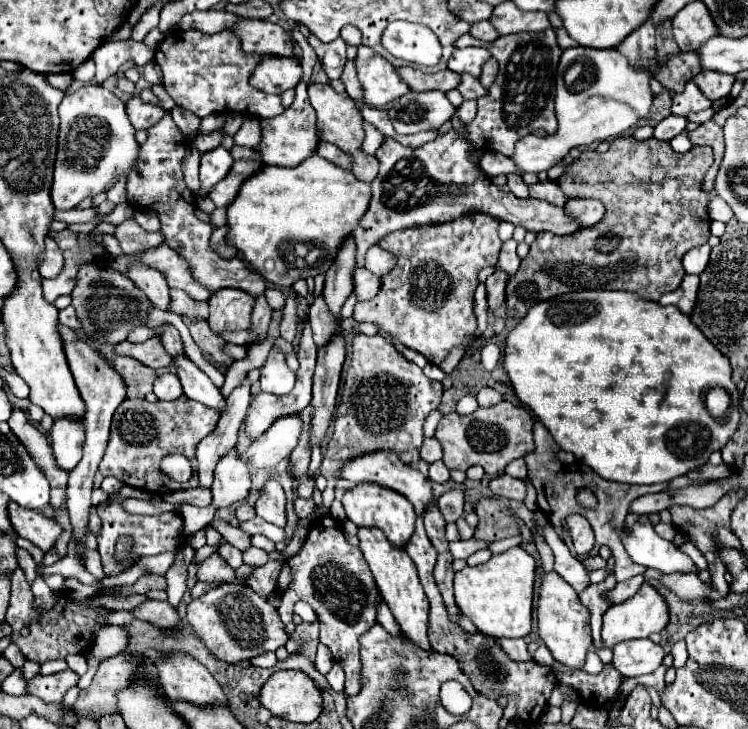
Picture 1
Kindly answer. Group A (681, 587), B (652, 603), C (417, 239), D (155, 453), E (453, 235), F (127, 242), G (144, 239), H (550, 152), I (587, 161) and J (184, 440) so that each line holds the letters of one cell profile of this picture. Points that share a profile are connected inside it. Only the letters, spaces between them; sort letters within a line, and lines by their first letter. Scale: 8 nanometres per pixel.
A
B
C E
D J
F G
H
I

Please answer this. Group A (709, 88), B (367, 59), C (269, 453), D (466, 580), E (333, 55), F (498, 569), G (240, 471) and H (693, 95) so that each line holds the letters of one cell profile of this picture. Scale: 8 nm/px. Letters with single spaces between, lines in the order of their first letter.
A
B
C
D F
E
G
H

